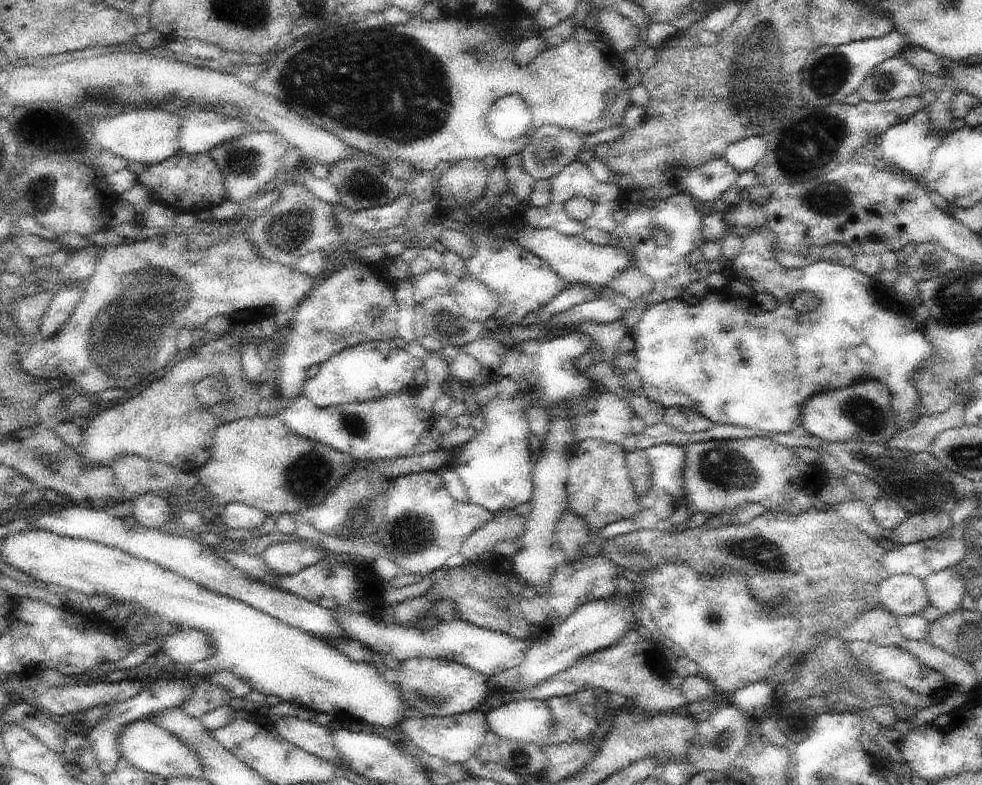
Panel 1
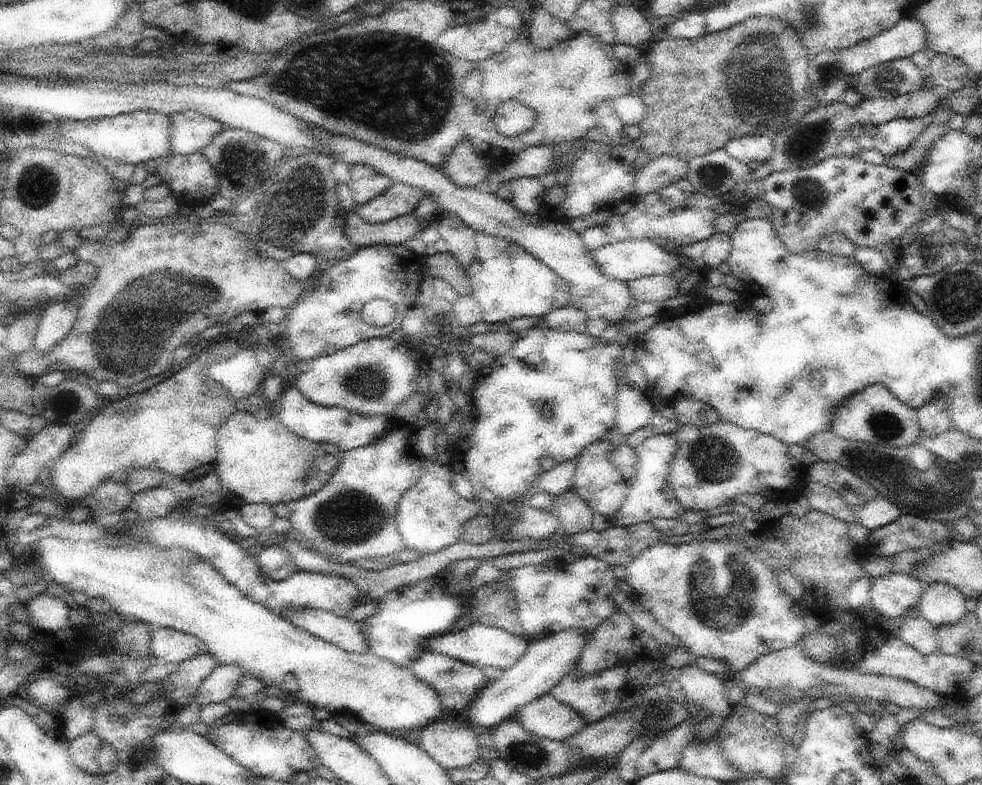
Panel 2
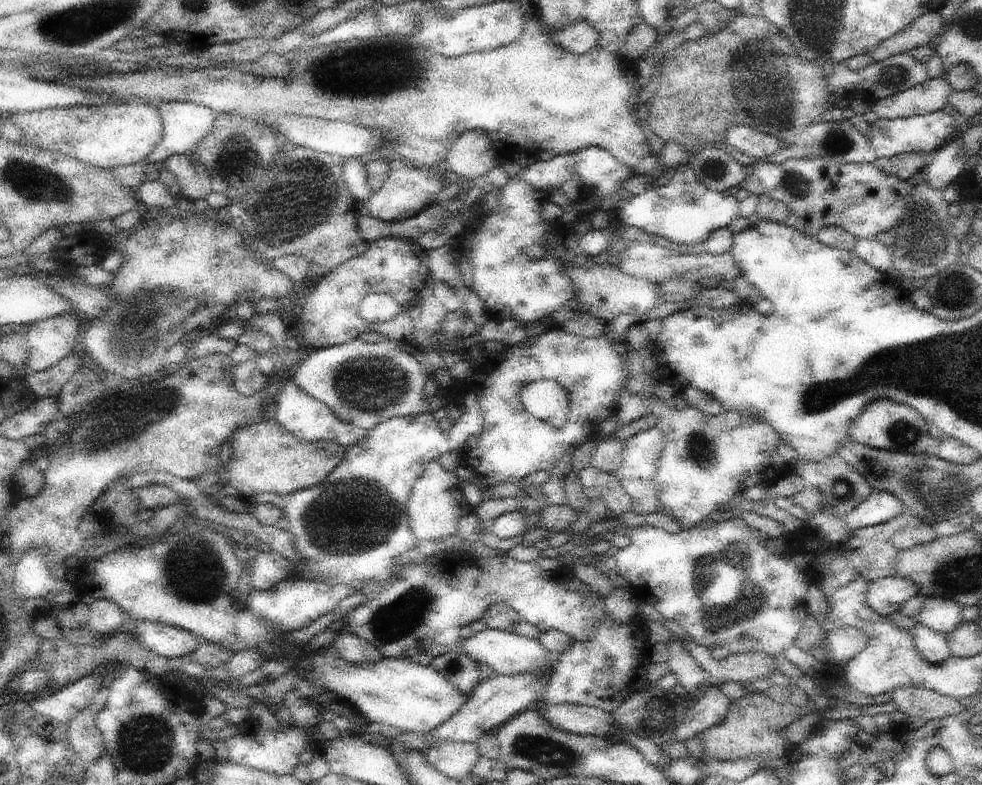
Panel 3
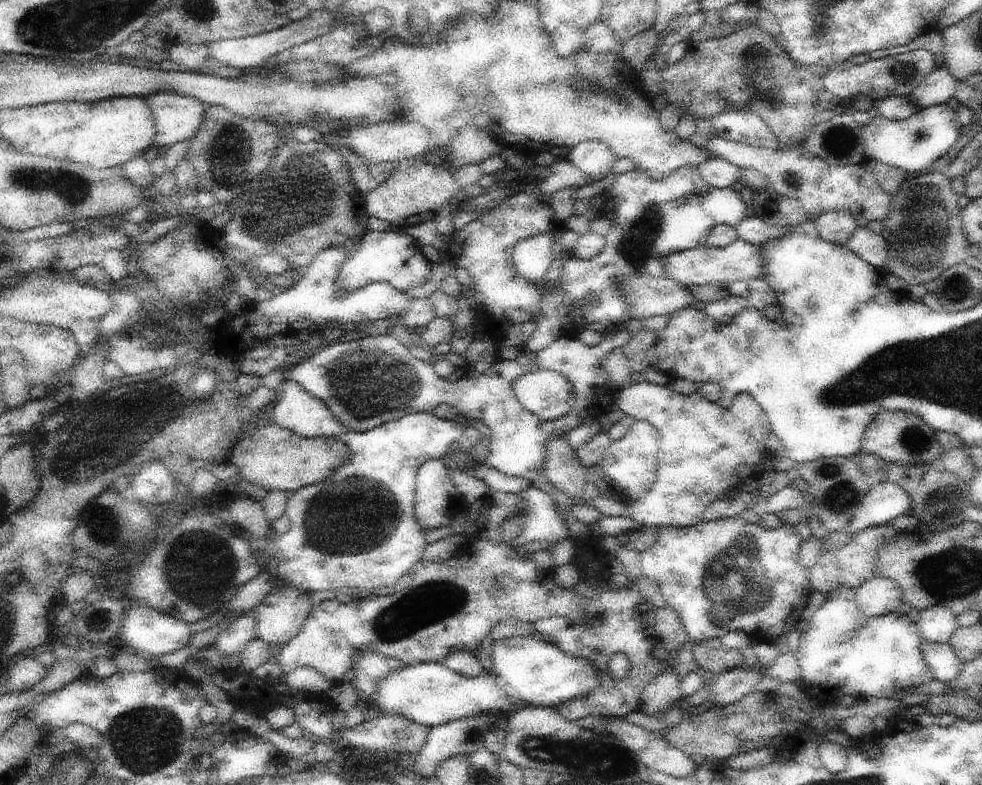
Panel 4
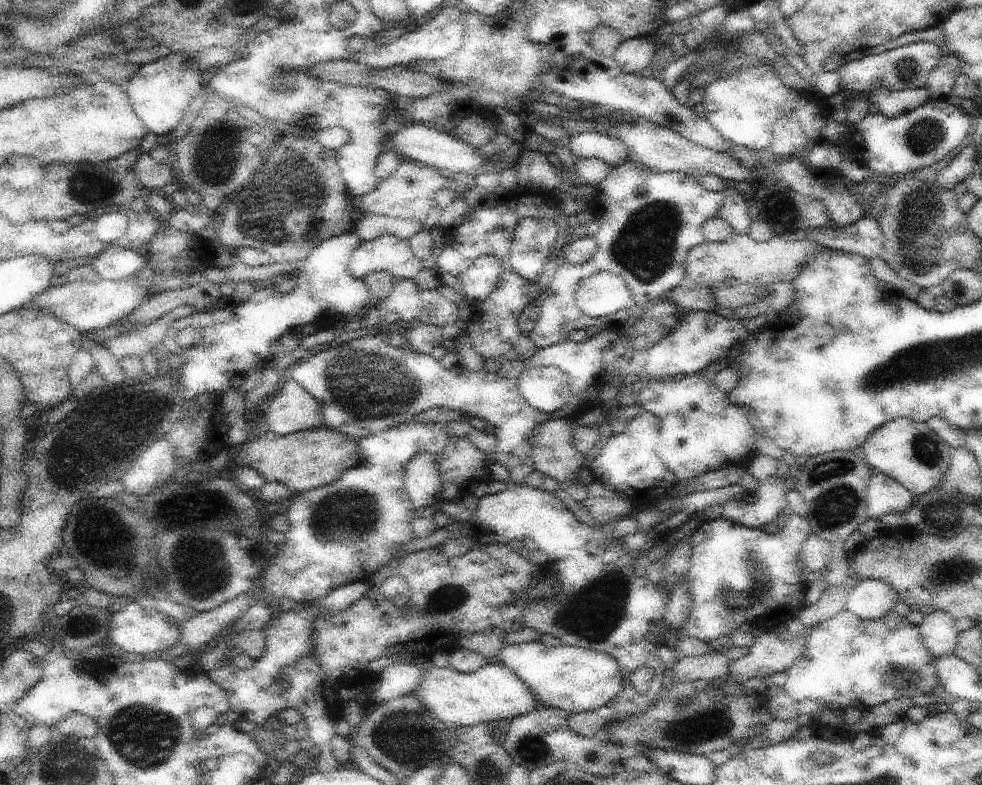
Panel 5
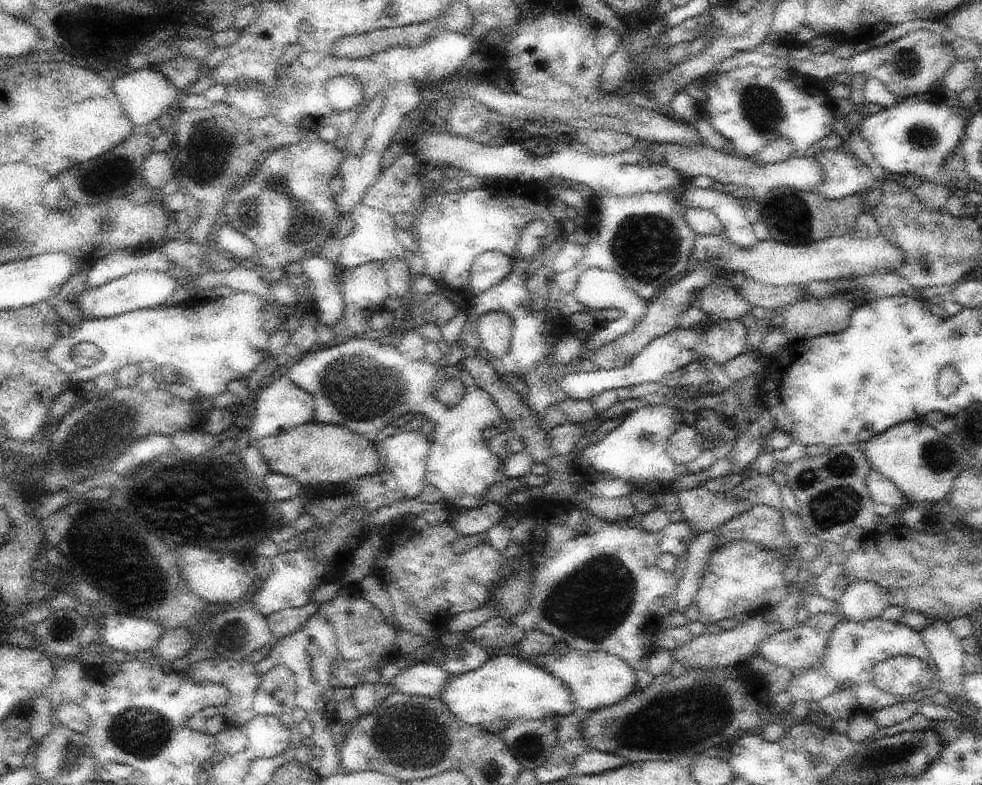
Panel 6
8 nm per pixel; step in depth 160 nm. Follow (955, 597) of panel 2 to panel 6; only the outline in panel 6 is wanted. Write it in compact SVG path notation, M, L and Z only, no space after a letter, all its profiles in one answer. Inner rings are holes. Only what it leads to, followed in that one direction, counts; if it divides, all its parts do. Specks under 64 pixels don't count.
M935 620L921 632L924 644L941 676L940 691L960 695L963 683L964 651L961 640L950 628L949 621Z

